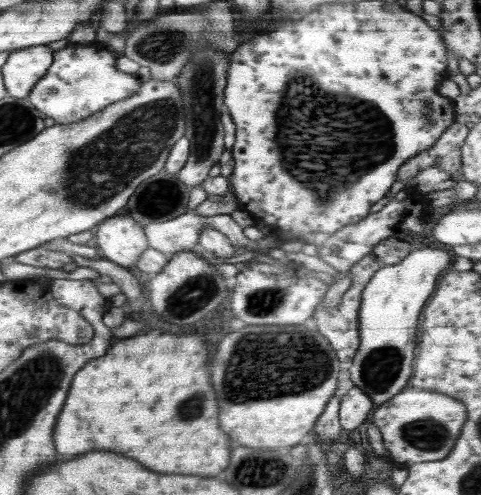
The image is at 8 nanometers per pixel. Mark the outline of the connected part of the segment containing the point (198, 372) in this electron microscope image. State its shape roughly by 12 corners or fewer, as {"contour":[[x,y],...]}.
{"contour":[[150,332],[76,372],[52,434],[152,472],[228,467],[206,344]]}

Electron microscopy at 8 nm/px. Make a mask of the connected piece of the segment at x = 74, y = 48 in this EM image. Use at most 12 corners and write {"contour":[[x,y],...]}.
{"contour":[[97,43],[54,51],[27,99],[58,124],[136,94]]}

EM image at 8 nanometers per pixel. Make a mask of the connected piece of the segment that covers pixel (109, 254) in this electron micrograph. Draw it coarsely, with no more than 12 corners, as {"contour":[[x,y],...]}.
{"contour":[[110,216],[94,231],[100,256],[131,271],[149,248],[143,226]]}

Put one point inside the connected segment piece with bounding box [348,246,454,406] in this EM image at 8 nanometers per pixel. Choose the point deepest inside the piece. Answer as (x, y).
(391, 302)

